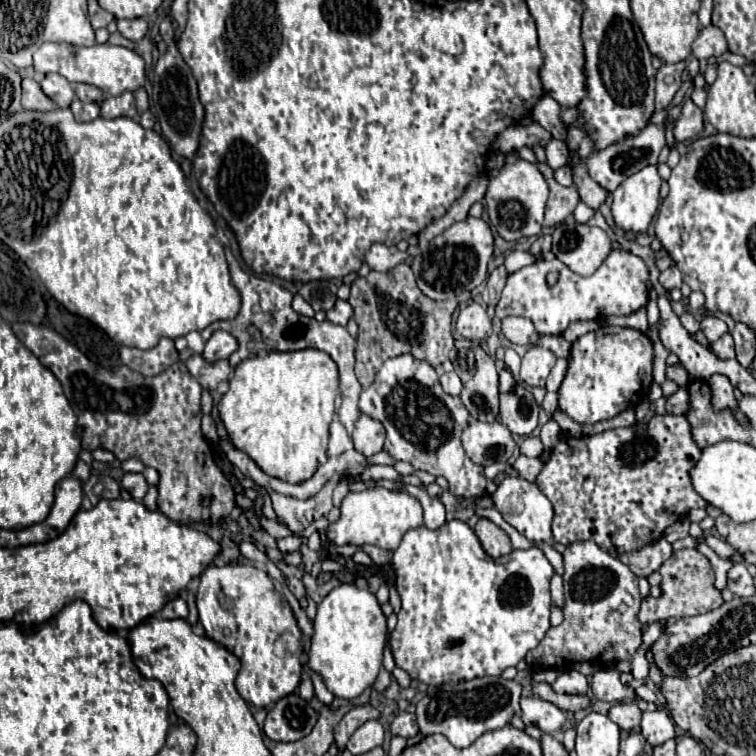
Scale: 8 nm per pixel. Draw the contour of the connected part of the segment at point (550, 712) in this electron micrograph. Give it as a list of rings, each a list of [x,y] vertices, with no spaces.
[[[539,697],[521,699],[521,719],[525,725],[535,725],[543,733],[555,733],[565,725],[565,713]]]

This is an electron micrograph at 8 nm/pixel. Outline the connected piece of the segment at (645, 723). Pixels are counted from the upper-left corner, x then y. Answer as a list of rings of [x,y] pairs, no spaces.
[[[665,709],[645,711],[641,719],[641,733],[643,737],[655,747],[667,739],[675,737],[675,725],[671,715]]]

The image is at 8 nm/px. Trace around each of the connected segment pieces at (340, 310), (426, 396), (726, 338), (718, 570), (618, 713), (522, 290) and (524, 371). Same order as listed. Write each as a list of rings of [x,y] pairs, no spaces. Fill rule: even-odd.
[[[337,299],[337,303],[333,305],[333,309],[327,311],[327,319],[335,325],[347,325],[347,321],[353,317],[353,307],[347,303],[347,301],[341,301]]]
[[[409,353],[387,359],[371,387],[363,389],[359,409],[363,415],[383,423],[387,431],[383,451],[395,461],[407,461],[415,469],[445,477],[449,491],[459,497],[479,501],[483,495],[495,493],[497,483],[483,475],[483,465],[473,463],[461,445],[461,433],[469,421],[467,409],[459,397],[447,395],[441,389],[439,377],[427,361]]]
[[[729,333],[721,335],[715,343],[711,343],[713,351],[721,359],[735,359],[735,347],[733,347],[733,337]]]
[[[706,543],[699,544],[697,550],[705,555],[712,565],[714,575],[717,577],[715,579],[715,587],[723,589],[727,585],[727,573],[729,573],[729,569],[731,569],[733,563],[721,559]]]
[[[615,703],[611,705],[607,717],[619,725],[619,729],[623,731],[633,731],[635,727],[639,727],[639,719],[641,719],[641,711],[637,707],[637,703]]]
[[[613,249],[609,257],[601,263],[601,267],[589,277],[575,275],[559,259],[541,259],[509,275],[501,299],[495,307],[495,315],[499,319],[507,315],[527,317],[533,321],[539,335],[561,335],[573,321],[597,320],[599,317],[604,320],[604,316],[611,315],[625,316],[645,307],[649,297],[647,283],[649,269],[645,261],[623,249]],[[551,271],[559,273],[555,285],[547,285],[547,275]]]
[[[533,345],[521,359],[521,379],[531,387],[545,387],[545,379],[555,365],[555,355],[549,349]]]

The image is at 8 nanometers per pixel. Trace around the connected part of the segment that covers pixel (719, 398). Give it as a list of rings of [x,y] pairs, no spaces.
[[[713,375],[713,407],[727,409],[731,407],[737,413],[737,399],[733,395],[733,385],[725,375]]]

